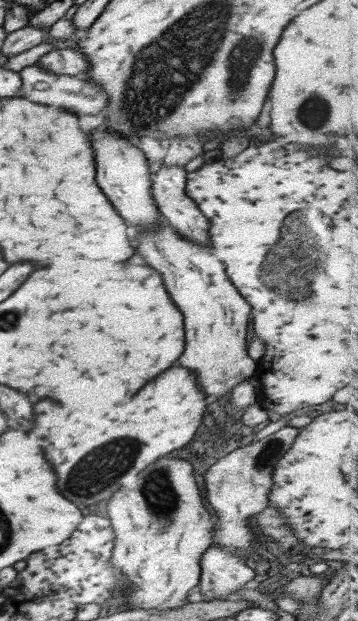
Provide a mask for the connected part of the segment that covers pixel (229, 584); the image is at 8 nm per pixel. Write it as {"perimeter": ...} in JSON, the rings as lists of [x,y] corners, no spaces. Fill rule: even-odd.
{"perimeter":[[[210,545],[201,556],[201,573],[199,587],[205,595],[203,602],[213,600],[229,600],[229,595],[241,589],[243,586],[253,585],[255,571],[245,564],[245,561],[237,554],[224,548],[222,545]]]}

